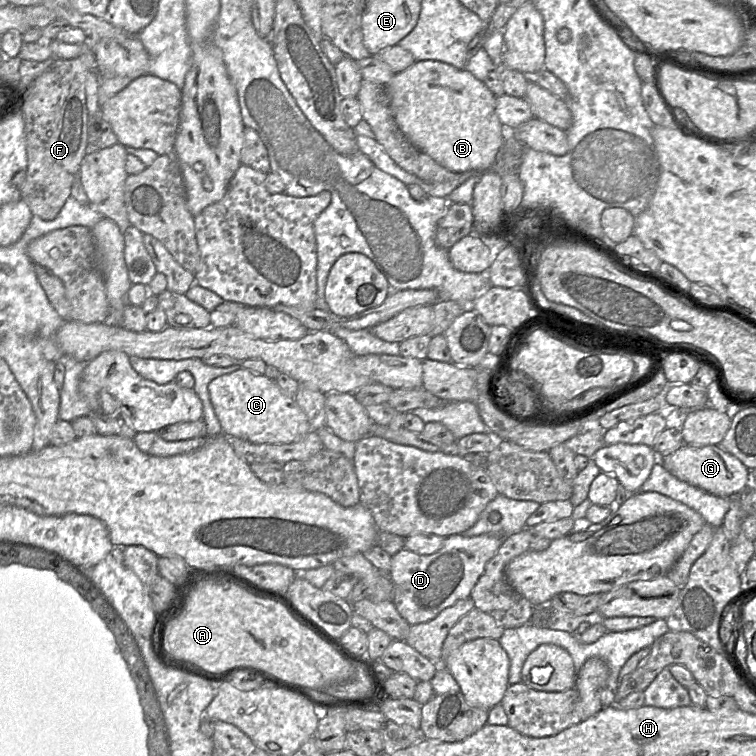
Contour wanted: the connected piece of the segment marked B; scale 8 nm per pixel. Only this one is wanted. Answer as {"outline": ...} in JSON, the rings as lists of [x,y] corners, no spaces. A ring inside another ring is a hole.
{"outline":[[[437,60],[416,61],[406,70],[395,73],[385,85],[385,89],[392,115],[401,132],[411,144],[429,155],[438,164],[453,172],[488,171],[493,166],[497,153],[504,143],[503,124],[496,113],[496,96],[487,88],[483,81],[477,79],[472,73],[466,69],[458,69],[450,64]]]}

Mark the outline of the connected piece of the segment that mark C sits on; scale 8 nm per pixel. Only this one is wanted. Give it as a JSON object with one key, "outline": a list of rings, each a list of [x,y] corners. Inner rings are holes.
{"outline":[[[240,367],[238,370],[216,377],[209,385],[209,396],[222,432],[227,437],[237,437],[255,444],[288,444],[301,439],[311,431],[304,411],[298,406],[294,397],[286,395],[275,380],[264,374],[256,374]]]}

